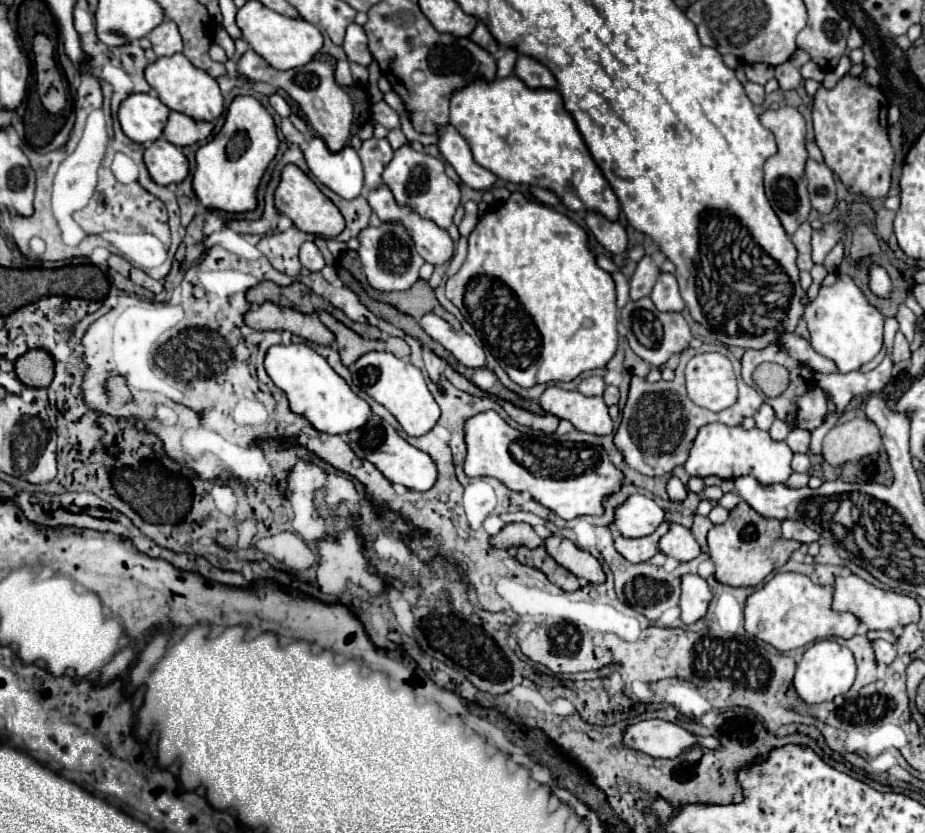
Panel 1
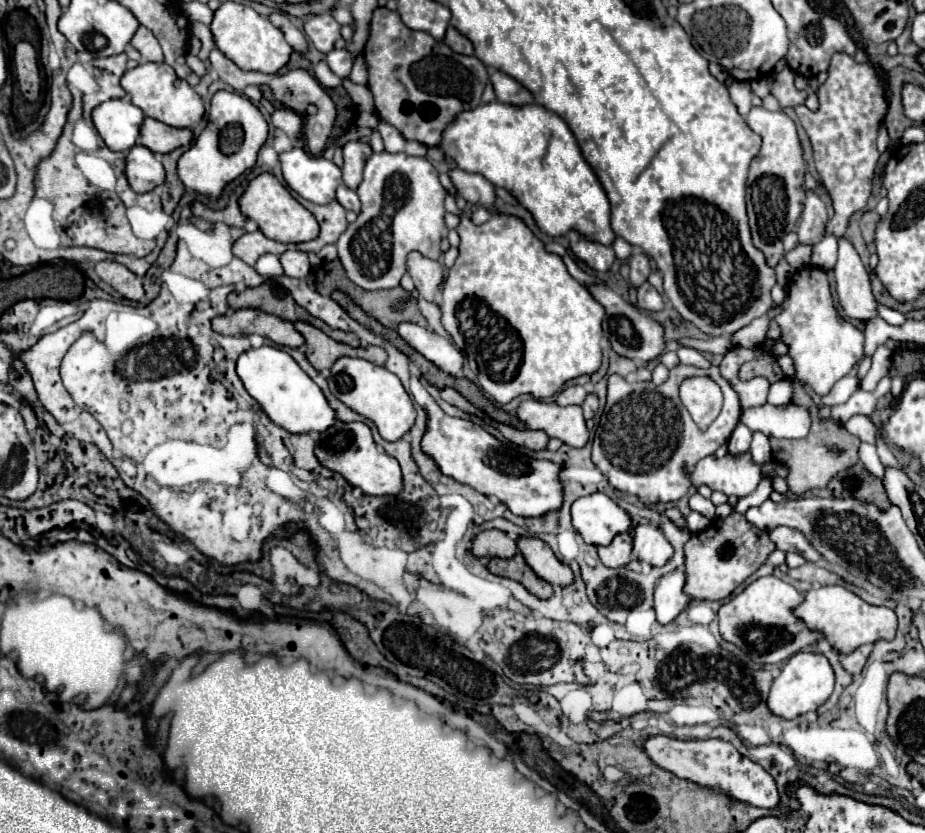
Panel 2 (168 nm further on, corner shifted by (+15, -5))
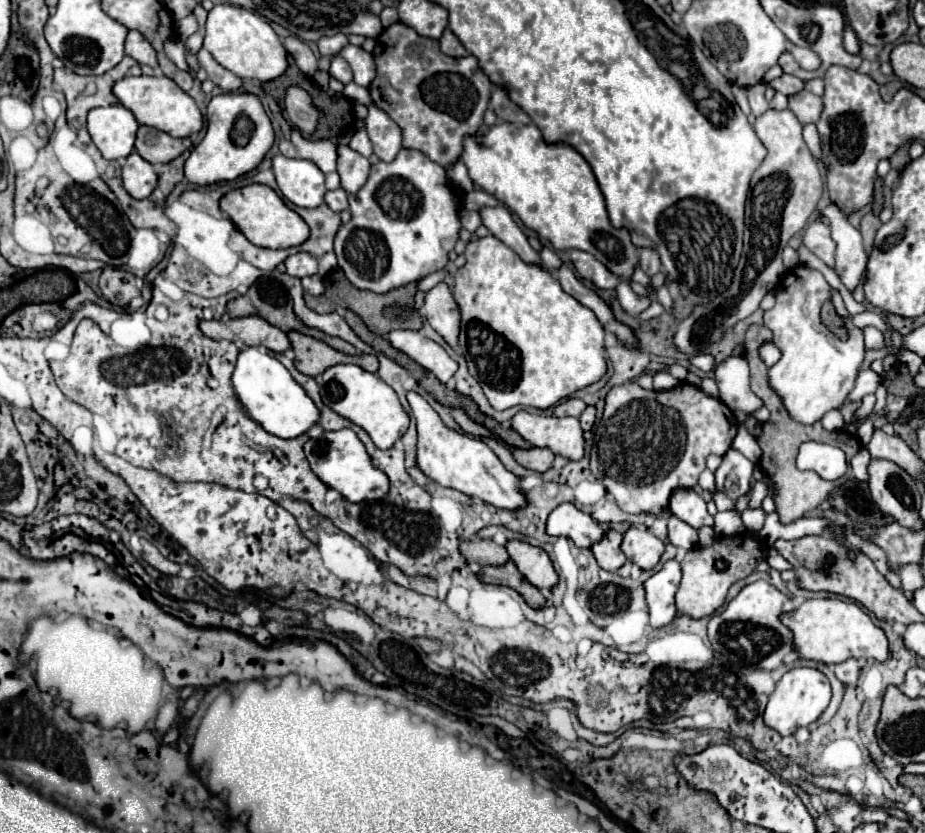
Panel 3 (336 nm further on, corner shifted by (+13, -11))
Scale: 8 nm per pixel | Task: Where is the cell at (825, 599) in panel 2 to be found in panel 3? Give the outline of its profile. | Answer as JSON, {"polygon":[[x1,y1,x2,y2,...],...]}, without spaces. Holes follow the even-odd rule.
{"polygon":[[838,598,806,600,798,610,784,614,782,622,794,632,796,650,806,660,840,664,848,658,868,658,878,662,888,658,888,638,884,630,878,628,856,602,846,602]]}

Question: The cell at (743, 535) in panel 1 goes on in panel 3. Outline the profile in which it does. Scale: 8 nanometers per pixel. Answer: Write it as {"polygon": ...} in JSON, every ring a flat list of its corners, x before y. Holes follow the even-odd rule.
{"polygon":[[748,532,736,536,716,536,710,546,696,546,688,550,684,560,680,562,682,582,676,592,678,614,686,614,692,618,712,616,724,604,730,586,750,576,762,560,764,560,762,542]]}

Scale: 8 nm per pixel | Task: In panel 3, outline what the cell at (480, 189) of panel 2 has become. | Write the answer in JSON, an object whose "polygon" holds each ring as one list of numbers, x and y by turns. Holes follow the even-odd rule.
{"polygon":[[484,206,484,208,480,208,480,216,482,216,482,224,490,230,490,234,494,234,498,240,502,240,508,248,512,248,524,262,542,264,540,256,528,244,526,234,518,228,518,224,514,222,508,208]]}

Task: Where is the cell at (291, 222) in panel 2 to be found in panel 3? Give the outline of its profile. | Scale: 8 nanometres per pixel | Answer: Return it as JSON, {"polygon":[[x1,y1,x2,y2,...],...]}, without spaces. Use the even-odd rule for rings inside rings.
{"polygon":[[250,184,240,190,228,192,220,200,220,208,256,246,290,248,290,246,300,246,310,238,310,228,306,226,306,222,294,210,290,210,284,204,284,200,266,184]]}

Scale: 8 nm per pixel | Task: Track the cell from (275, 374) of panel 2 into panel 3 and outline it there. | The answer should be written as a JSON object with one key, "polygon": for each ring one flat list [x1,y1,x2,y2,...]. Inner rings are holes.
{"polygon":[[264,346,246,348,240,352,236,370,232,374,232,386,238,394,238,400,244,412,256,420,266,432,278,438,296,438,306,434,320,420,320,410,308,396,308,392,292,378,292,374,270,356,270,350]]}

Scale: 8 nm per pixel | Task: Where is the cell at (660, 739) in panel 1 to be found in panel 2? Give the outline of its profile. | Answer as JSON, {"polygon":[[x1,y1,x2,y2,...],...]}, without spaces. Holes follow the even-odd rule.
{"polygon":[[654,736,644,742,646,754,652,758,652,762,678,778,684,778,688,782,694,782,702,788,712,788,714,792,728,794,732,800,746,802,756,808,774,810,780,802,778,786,774,778,756,762,742,756,730,742,710,738,710,740,678,740,668,736]]}

